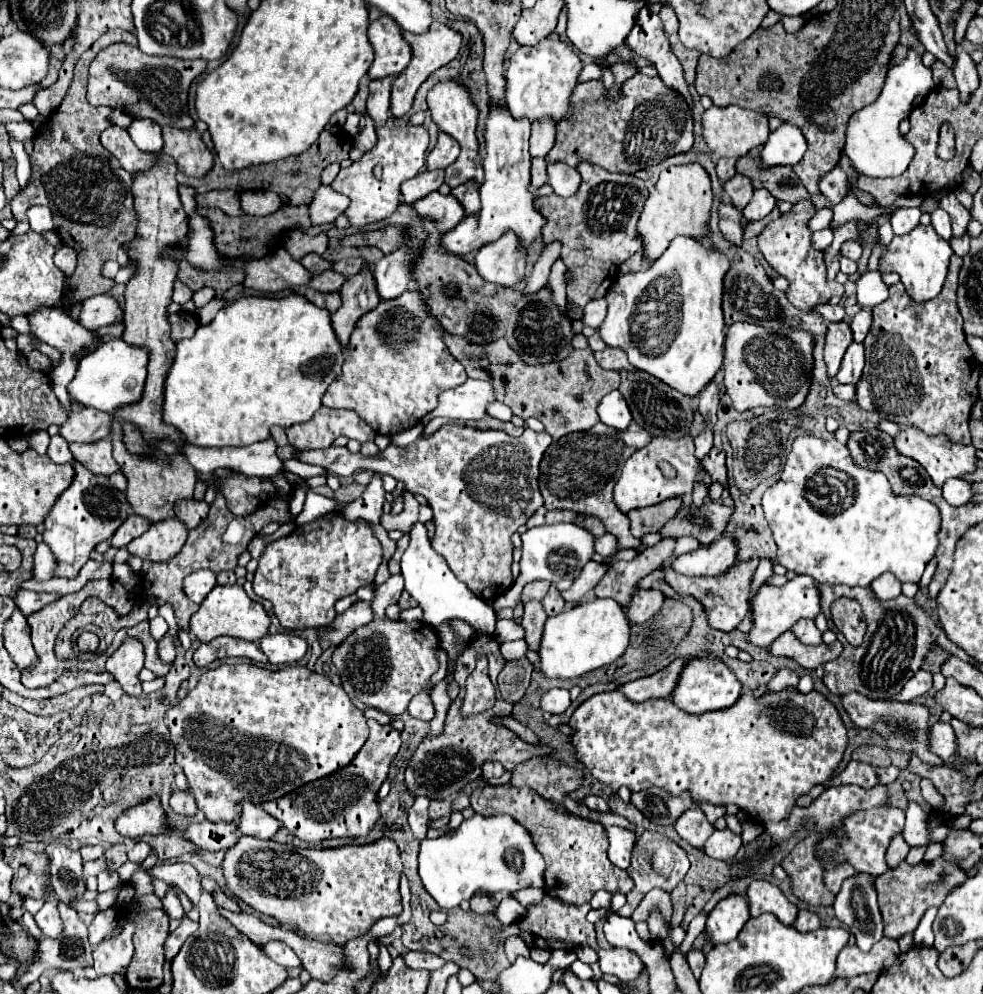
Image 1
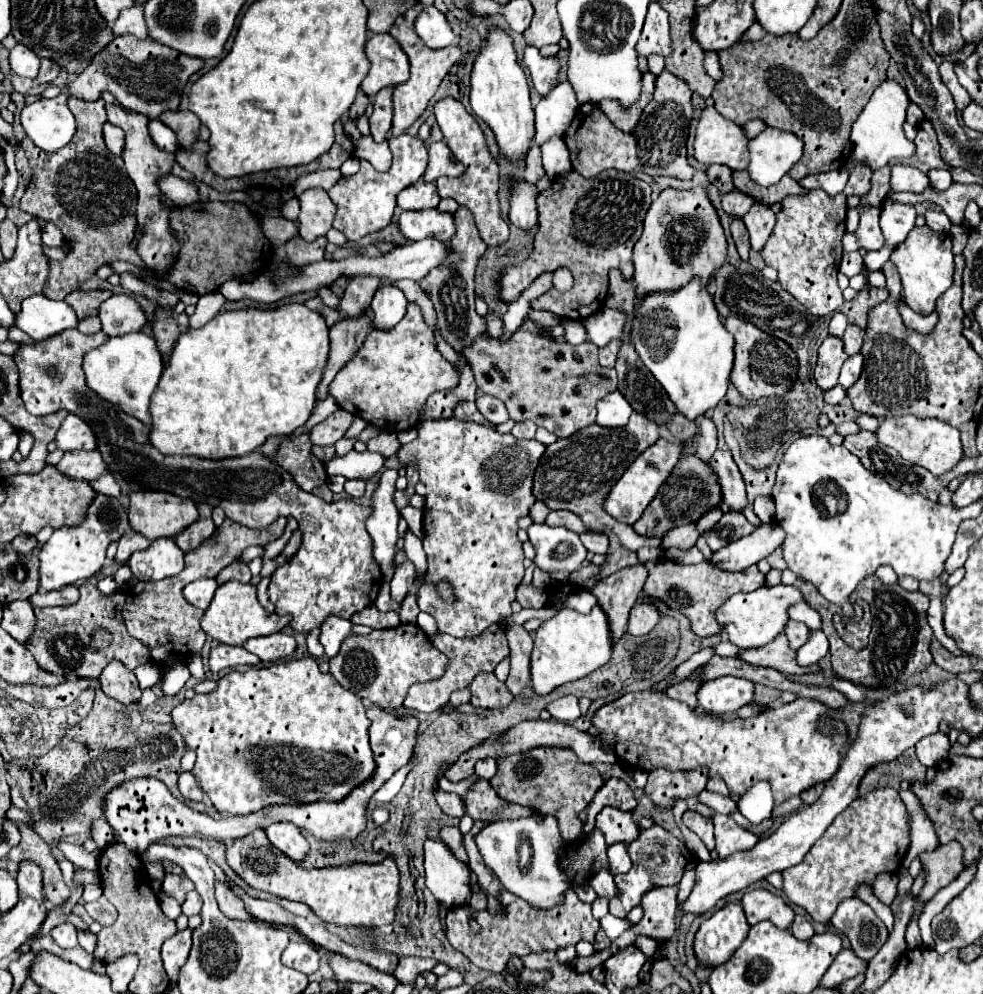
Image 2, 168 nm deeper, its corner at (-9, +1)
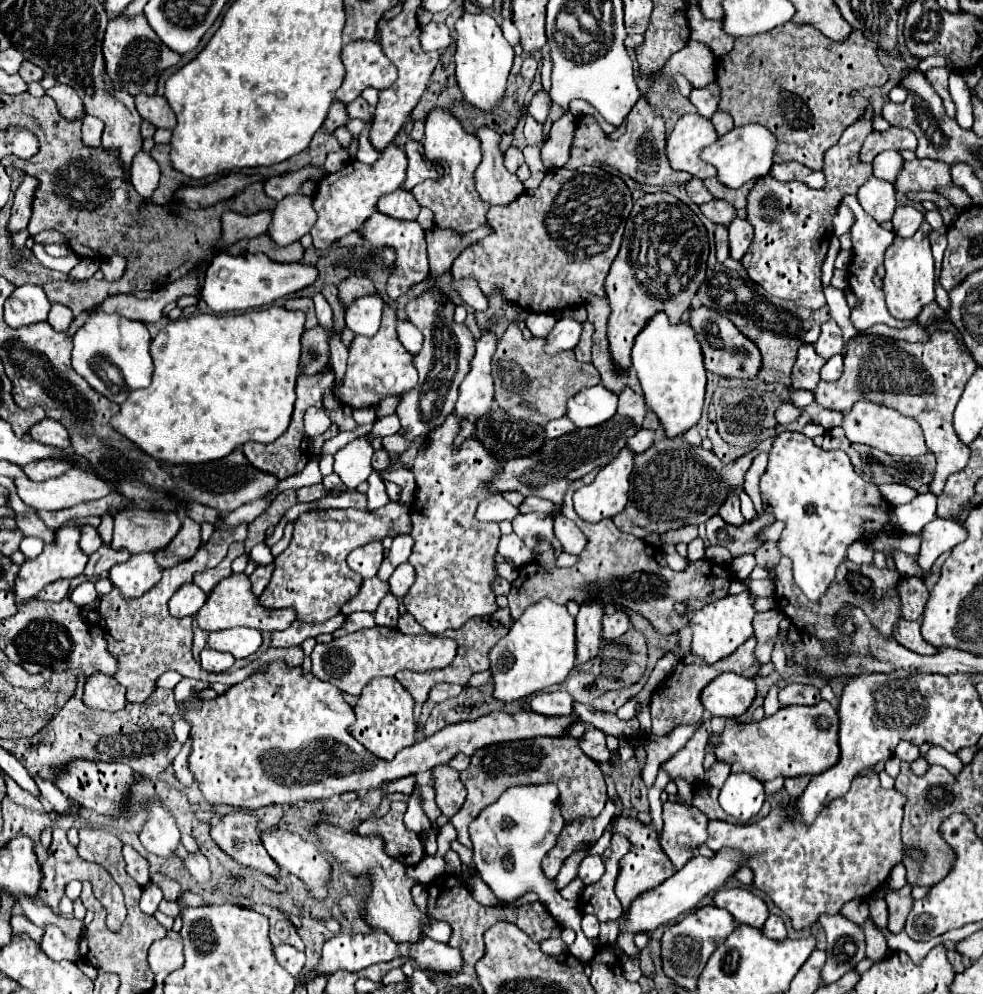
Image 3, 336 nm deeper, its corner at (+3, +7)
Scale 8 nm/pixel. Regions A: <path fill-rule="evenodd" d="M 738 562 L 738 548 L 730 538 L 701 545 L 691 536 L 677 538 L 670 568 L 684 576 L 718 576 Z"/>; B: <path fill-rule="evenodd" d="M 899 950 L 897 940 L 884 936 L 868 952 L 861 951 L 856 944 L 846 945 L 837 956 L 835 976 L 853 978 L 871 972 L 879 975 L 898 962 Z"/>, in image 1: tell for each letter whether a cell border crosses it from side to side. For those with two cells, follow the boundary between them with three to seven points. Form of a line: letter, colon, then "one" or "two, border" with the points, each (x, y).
A: two, border (701, 545), (694, 550), (678, 554), (673, 558)
B: one

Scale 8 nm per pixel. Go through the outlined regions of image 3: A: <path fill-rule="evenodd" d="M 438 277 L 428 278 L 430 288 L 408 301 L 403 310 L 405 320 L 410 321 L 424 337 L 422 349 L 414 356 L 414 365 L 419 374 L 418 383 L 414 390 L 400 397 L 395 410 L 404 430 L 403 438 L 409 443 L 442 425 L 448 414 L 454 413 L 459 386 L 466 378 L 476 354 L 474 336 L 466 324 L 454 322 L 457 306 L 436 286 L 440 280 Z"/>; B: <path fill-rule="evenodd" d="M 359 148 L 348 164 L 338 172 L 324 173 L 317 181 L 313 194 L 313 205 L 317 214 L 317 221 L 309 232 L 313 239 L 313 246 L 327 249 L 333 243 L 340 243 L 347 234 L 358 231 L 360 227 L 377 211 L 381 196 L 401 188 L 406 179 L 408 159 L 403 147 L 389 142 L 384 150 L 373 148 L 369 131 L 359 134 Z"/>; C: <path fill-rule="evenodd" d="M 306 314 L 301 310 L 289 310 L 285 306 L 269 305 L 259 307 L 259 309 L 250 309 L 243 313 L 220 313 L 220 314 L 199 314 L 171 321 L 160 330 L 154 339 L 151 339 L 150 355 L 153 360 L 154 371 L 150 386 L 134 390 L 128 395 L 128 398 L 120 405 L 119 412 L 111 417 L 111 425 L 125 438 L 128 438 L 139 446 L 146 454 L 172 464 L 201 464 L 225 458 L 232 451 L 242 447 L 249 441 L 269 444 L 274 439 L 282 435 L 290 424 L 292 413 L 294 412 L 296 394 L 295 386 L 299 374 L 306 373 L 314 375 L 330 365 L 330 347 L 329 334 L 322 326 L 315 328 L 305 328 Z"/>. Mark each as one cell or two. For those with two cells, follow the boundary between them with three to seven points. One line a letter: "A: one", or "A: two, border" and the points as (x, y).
A: one
B: two, border (380, 151), (379, 156), (372, 163), (368, 164), (355, 159), (353, 156)
C: two, border (307, 329), (302, 334), (299, 358), (299, 370), (301, 372)

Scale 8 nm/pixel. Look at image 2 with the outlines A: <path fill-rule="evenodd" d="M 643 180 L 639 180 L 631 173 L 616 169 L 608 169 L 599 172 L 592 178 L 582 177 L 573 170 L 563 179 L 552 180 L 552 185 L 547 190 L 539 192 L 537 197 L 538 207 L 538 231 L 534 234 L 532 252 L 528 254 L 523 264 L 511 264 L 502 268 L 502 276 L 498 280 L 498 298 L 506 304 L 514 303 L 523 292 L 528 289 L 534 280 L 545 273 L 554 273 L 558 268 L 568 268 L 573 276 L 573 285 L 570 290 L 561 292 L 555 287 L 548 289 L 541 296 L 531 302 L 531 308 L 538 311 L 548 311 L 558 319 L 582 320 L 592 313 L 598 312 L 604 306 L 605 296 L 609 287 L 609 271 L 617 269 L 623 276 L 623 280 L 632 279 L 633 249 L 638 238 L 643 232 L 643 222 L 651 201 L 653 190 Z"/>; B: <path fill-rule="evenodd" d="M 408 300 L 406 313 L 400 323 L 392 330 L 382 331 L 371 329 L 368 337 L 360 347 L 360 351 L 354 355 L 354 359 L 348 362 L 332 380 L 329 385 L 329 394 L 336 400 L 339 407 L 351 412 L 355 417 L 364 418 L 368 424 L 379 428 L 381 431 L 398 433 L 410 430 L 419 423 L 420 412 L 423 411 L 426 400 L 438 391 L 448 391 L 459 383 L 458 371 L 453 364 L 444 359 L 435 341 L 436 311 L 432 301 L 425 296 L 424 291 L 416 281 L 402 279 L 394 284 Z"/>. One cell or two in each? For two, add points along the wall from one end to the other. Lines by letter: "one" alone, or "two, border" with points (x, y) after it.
A: one
B: two, border (409, 303), (415, 303), (419, 307), (424, 320), (433, 330)

